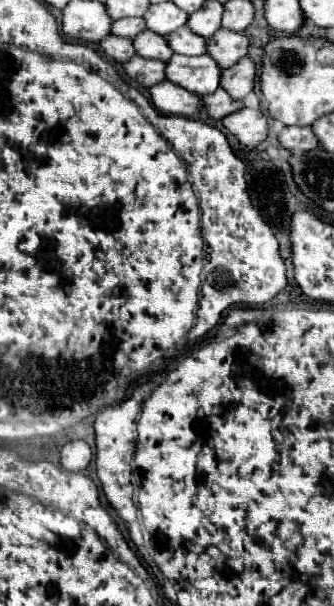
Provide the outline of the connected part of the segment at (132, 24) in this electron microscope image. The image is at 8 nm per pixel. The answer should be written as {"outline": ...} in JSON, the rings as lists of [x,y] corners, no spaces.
{"outline":[[[123,17],[123,19],[113,21],[113,25],[111,25],[113,35],[127,37],[127,39],[133,39],[143,29],[145,29],[145,19],[141,19],[141,17],[127,17],[127,19]]]}

